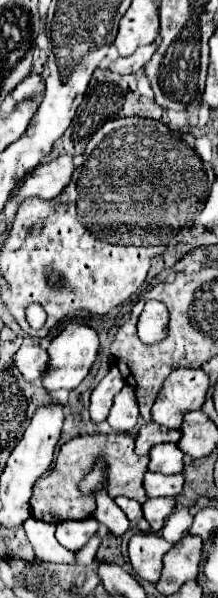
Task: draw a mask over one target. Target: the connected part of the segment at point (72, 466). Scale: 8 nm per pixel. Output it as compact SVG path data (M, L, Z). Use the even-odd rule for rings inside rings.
M91 434L91 436L77 436L69 442L65 442L59 450L57 464L51 470L51 474L41 476L33 486L31 496L31 512L33 518L43 522L63 522L63 520L85 520L95 510L95 498L91 494L83 494L79 490L79 482L87 472L91 472L93 464L99 456L103 456L107 464L107 484L105 490L111 498L117 498L119 494L137 500L139 504L147 502L147 494L143 488L143 476L147 472L149 456L137 456L135 454L135 440L129 434Z

